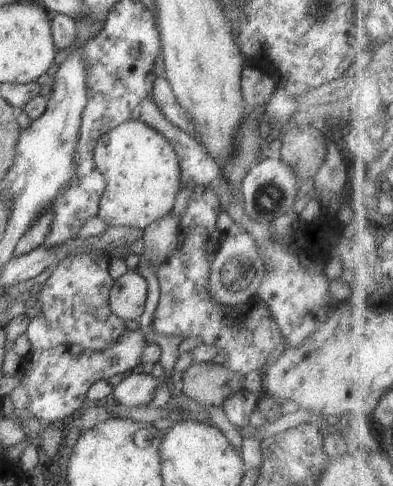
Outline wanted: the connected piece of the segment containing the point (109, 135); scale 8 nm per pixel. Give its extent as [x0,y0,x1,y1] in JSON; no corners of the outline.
[93,122,179,232]

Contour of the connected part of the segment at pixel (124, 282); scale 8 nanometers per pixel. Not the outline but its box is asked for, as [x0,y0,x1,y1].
[108,271,147,322]

